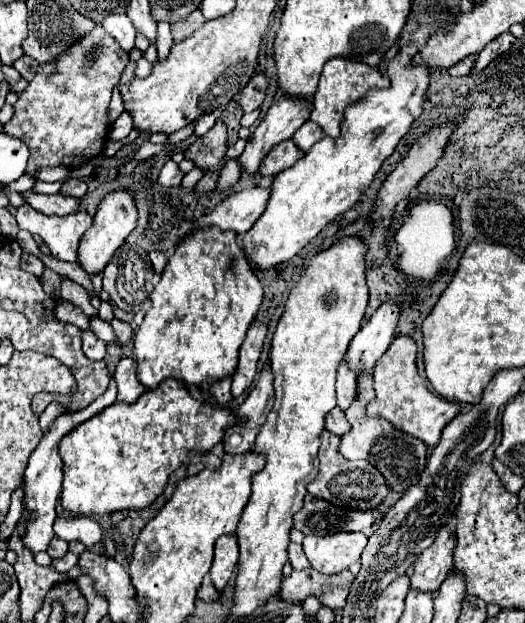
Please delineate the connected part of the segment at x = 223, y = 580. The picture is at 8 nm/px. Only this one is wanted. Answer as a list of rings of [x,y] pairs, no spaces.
[[[220,536],[214,544],[214,564],[210,568],[210,578],[218,590],[224,590],[238,562],[238,542],[236,536]]]

